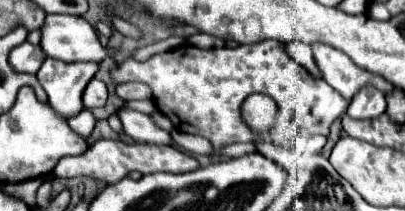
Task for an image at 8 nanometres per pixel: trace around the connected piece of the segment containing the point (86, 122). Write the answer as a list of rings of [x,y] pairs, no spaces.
[[[82,110],[78,116],[68,120],[68,126],[72,128],[72,132],[76,132],[80,138],[88,138],[94,130],[94,124],[96,124],[96,118],[88,110]]]

